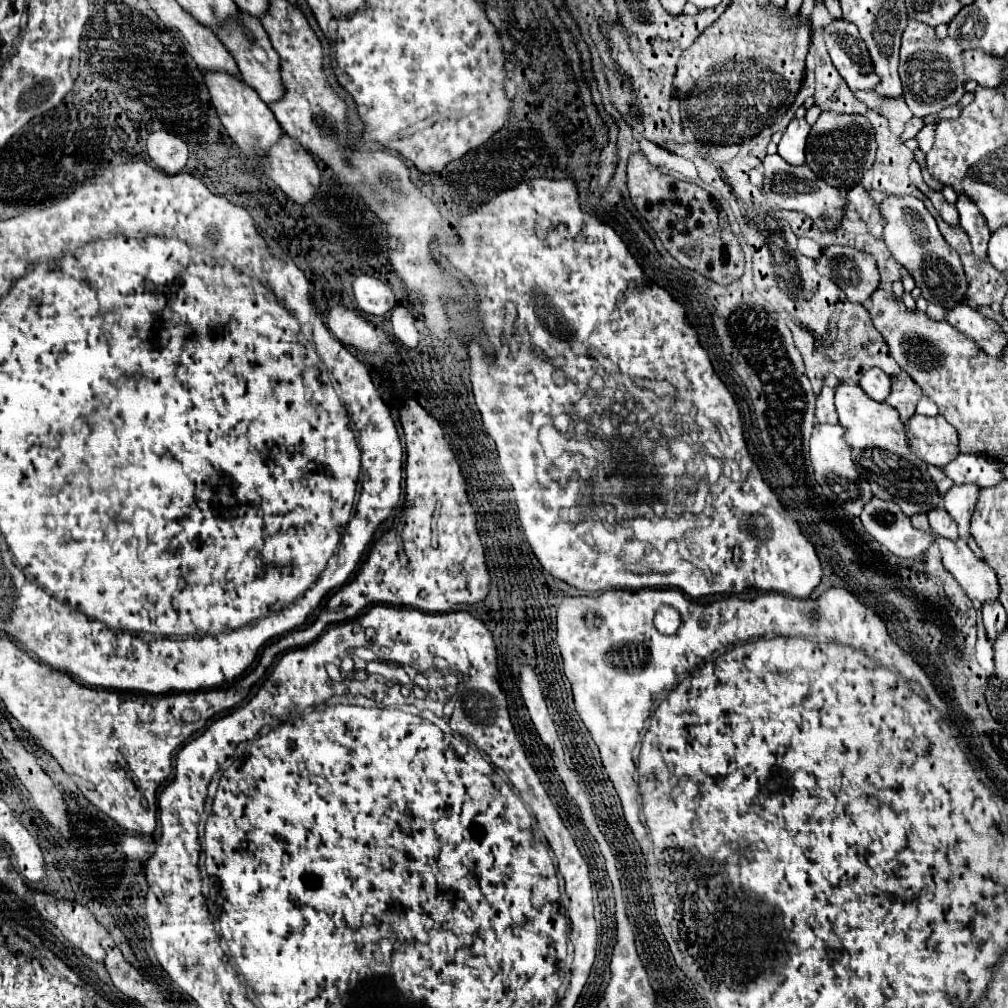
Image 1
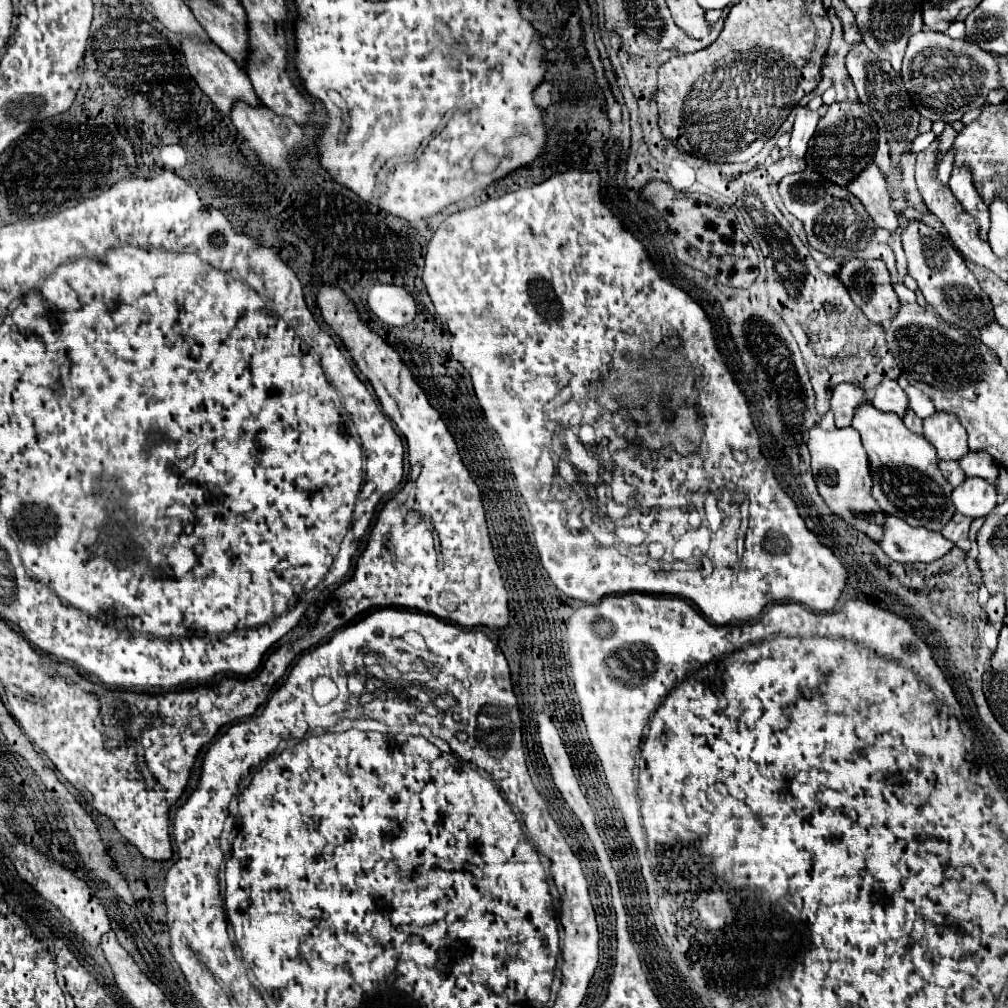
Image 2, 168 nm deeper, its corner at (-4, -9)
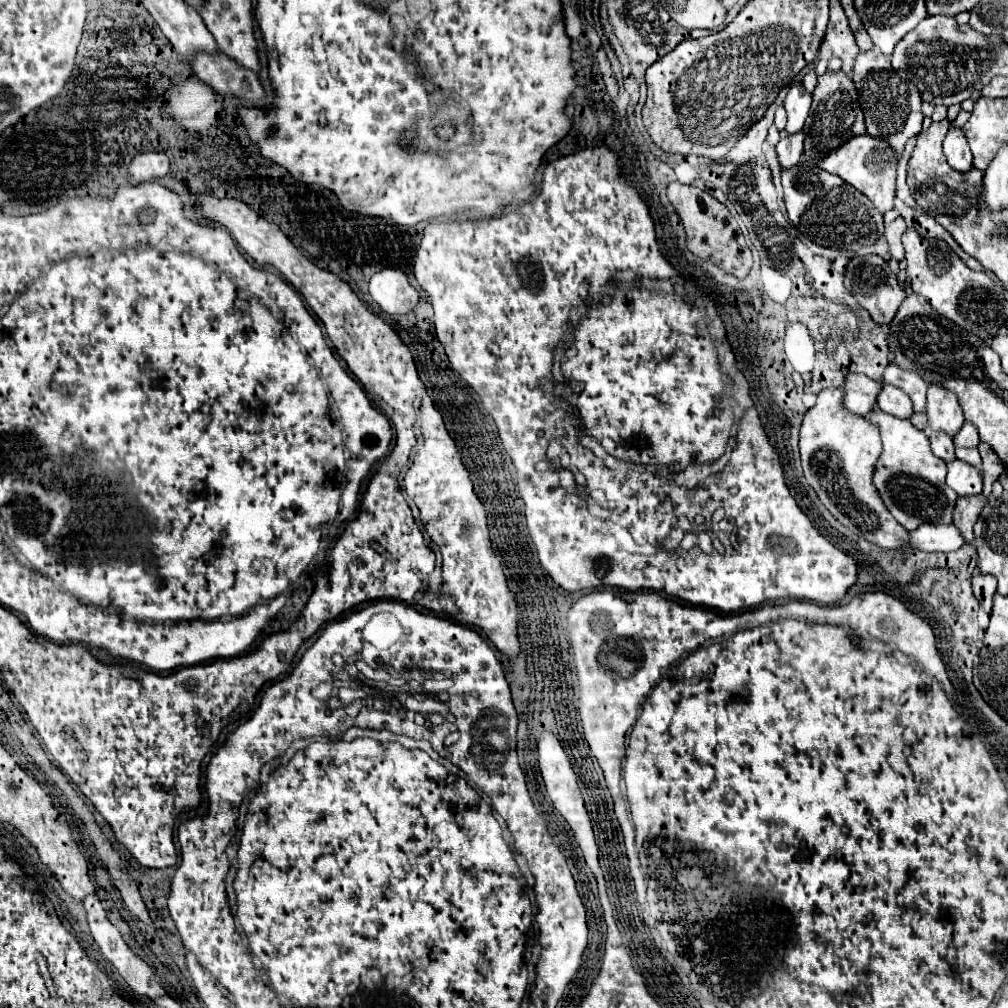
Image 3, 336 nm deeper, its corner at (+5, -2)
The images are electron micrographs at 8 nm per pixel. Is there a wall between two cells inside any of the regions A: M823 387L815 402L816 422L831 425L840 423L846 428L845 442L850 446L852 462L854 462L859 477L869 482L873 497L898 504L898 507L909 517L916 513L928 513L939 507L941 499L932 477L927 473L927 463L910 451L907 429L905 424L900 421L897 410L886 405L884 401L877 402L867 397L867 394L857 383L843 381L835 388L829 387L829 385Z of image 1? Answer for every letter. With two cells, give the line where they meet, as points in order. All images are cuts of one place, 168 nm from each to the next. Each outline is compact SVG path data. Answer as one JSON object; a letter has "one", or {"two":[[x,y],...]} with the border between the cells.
{"A":{"two":[[834,388],[833,404],[839,422]]}}

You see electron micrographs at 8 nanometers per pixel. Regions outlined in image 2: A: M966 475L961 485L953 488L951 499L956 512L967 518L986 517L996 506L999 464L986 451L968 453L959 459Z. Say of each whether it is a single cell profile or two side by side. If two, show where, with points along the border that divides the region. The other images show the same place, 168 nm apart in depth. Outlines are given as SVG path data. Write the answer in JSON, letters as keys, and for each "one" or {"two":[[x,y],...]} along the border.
{"A":{"two":[[966,476],[981,477],[995,484]]}}

